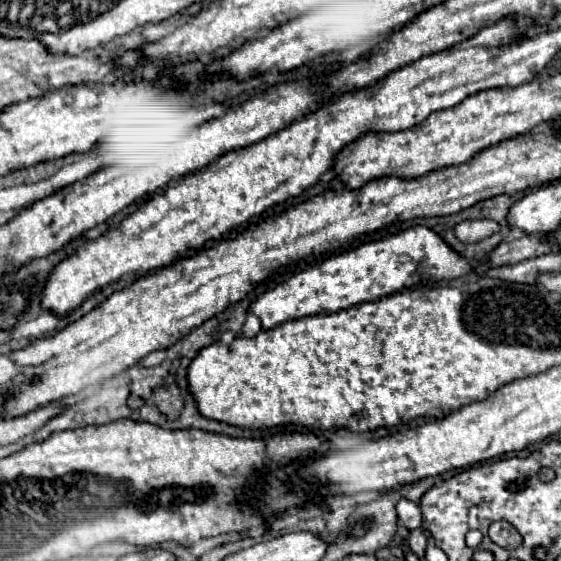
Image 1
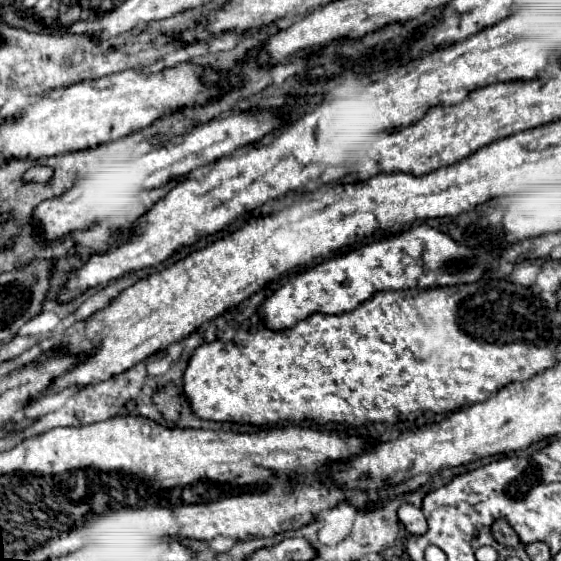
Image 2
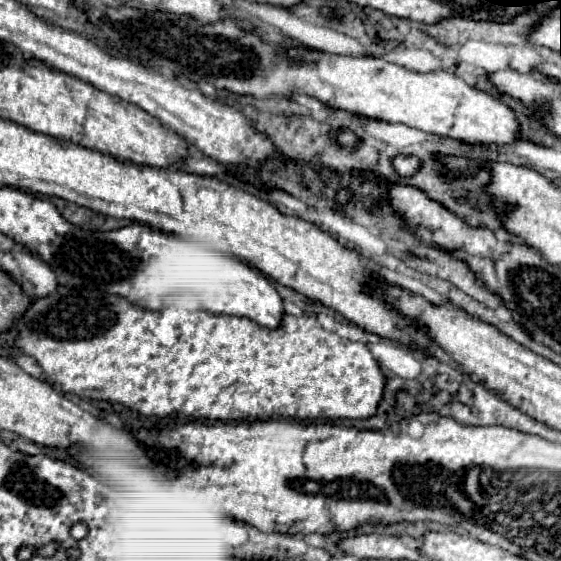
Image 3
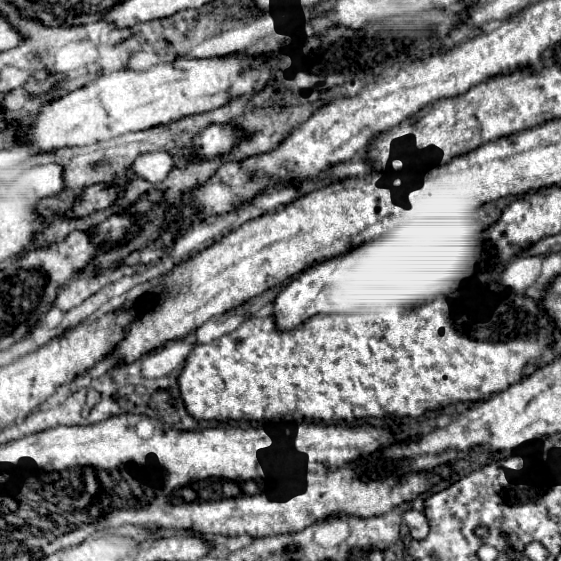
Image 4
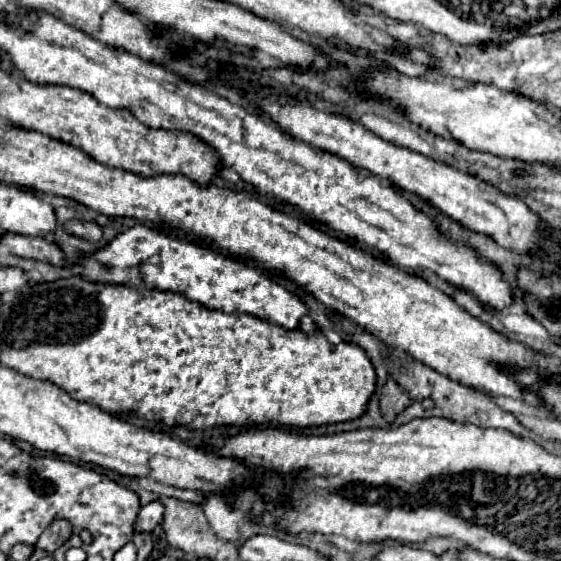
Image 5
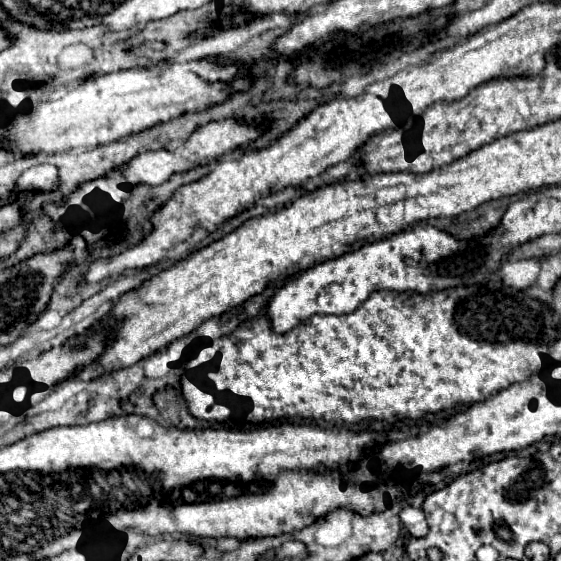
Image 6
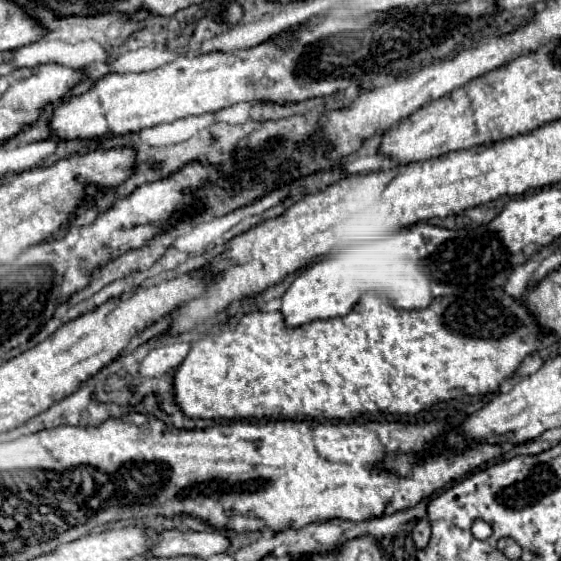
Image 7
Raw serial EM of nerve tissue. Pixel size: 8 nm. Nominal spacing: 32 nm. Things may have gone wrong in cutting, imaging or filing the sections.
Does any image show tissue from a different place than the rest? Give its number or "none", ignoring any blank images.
none

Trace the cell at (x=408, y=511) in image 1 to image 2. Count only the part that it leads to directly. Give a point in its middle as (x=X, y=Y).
(x=411, y=516)

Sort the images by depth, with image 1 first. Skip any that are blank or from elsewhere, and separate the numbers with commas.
1, 5, 2, 6, 4, 3, 7

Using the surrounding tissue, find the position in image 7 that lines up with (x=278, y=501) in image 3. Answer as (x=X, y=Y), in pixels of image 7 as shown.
(x=282, y=501)

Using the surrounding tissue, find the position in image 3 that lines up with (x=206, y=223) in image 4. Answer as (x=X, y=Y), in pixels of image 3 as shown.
(x=354, y=223)

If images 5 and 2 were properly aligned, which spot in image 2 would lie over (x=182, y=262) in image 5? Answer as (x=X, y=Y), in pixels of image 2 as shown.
(x=378, y=262)

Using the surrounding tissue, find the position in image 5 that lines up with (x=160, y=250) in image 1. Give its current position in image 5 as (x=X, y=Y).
(x=400, y=250)

